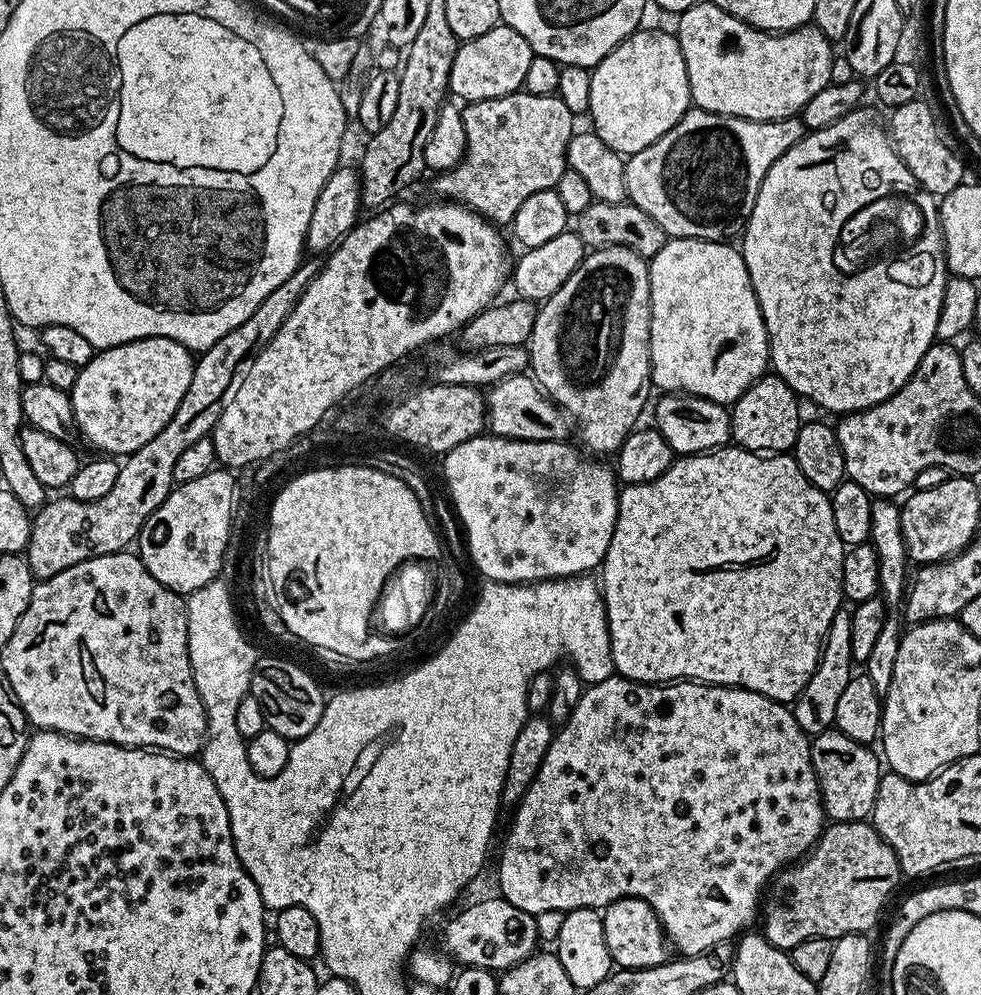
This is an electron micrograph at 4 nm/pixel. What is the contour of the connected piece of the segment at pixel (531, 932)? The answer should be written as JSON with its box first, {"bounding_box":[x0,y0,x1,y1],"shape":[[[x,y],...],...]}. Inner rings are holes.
{"bounding_box":[443,898,539,970],"shape":[[[495,898],[496,900],[480,900],[469,908],[464,908],[444,928],[443,951],[457,965],[469,968],[491,968],[493,970],[507,970],[518,962],[522,962],[527,956],[537,951],[539,934],[536,925],[536,917],[531,916],[526,910],[518,910],[518,906],[511,904],[509,900]]]}

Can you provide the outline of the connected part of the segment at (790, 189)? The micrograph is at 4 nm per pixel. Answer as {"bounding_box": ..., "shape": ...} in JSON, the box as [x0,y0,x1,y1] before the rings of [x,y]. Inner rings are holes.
{"bounding_box":[742,104,950,415],"shape":[[[861,104],[850,114],[846,114],[838,122],[834,122],[825,128],[809,131],[803,140],[800,140],[770,166],[766,178],[756,195],[754,210],[750,214],[748,223],[742,233],[742,255],[748,261],[748,273],[754,286],[754,294],[758,298],[758,306],[762,310],[762,318],[768,335],[768,354],[771,367],[775,375],[780,376],[790,385],[797,397],[811,400],[819,409],[836,412],[835,415],[843,415],[849,412],[858,412],[862,409],[877,405],[878,402],[890,398],[911,376],[916,373],[918,362],[926,354],[926,350],[936,340],[936,327],[938,326],[938,314],[942,314],[942,294],[950,279],[949,273],[942,273],[942,282],[936,282],[936,288],[916,288],[908,290],[906,284],[890,280],[886,272],[878,272],[878,258],[888,256],[894,262],[908,260],[922,250],[920,242],[926,238],[936,240],[939,247],[943,247],[944,233],[940,231],[940,214],[934,198],[923,188],[916,186],[916,180],[910,173],[906,162],[892,147],[890,134],[887,130],[885,117],[874,108]]]}

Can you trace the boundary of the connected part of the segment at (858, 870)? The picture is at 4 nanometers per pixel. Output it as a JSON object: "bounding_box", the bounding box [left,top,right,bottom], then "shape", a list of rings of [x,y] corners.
{"bounding_box":[762,820,902,950],"shape":[[[868,820],[829,823],[807,856],[801,856],[796,863],[781,868],[772,877],[770,887],[762,897],[762,935],[774,947],[790,950],[811,936],[821,936],[835,942],[842,936],[871,933],[876,915],[883,910],[888,895],[895,890],[899,880],[902,880],[902,873],[894,850],[876,833]]]}

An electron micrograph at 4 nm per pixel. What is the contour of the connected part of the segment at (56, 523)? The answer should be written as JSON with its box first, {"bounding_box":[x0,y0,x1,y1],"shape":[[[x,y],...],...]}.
{"bounding_box":[26,258,321,581],"shape":[[[308,258],[300,267],[282,282],[275,290],[270,290],[266,298],[230,334],[218,338],[214,346],[203,349],[195,361],[190,386],[170,422],[146,442],[136,452],[131,453],[121,463],[118,479],[114,486],[97,500],[65,500],[49,499],[44,507],[32,516],[30,542],[26,549],[26,559],[33,577],[37,581],[54,578],[54,574],[62,574],[62,570],[70,570],[70,566],[78,566],[78,562],[86,562],[90,558],[98,558],[106,554],[123,552],[128,544],[137,539],[150,514],[154,514],[162,506],[162,502],[171,494],[174,487],[174,465],[179,456],[198,438],[209,435],[212,428],[222,418],[222,410],[226,410],[230,398],[238,394],[254,358],[274,338],[276,331],[286,322],[290,310],[302,298],[308,283],[320,272],[321,261]]]}

